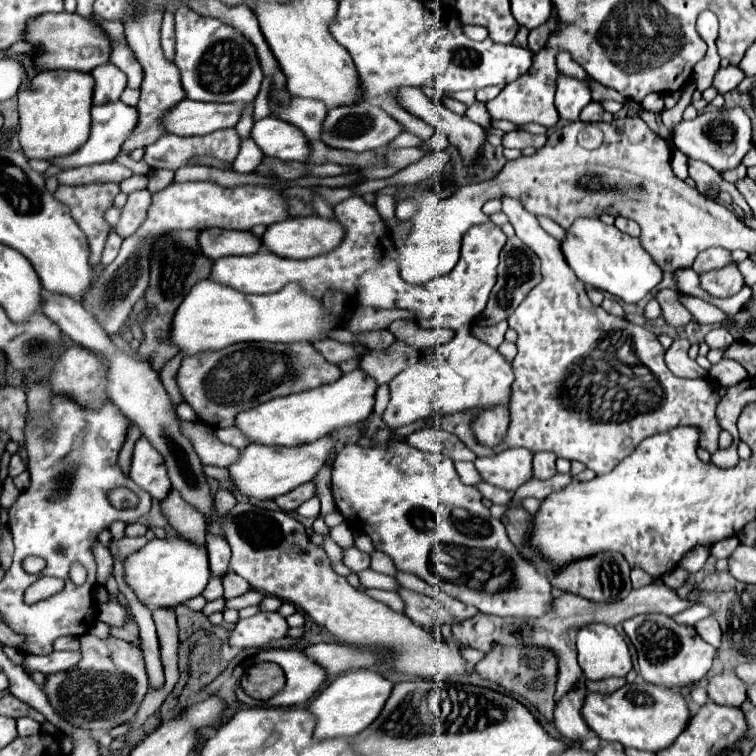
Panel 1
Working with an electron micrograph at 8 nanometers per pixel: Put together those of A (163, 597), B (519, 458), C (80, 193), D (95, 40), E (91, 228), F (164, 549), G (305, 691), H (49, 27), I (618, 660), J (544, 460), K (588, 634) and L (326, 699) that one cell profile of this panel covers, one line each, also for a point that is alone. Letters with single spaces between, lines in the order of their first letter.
A F
B
C E
D H
G
I K
J
L

